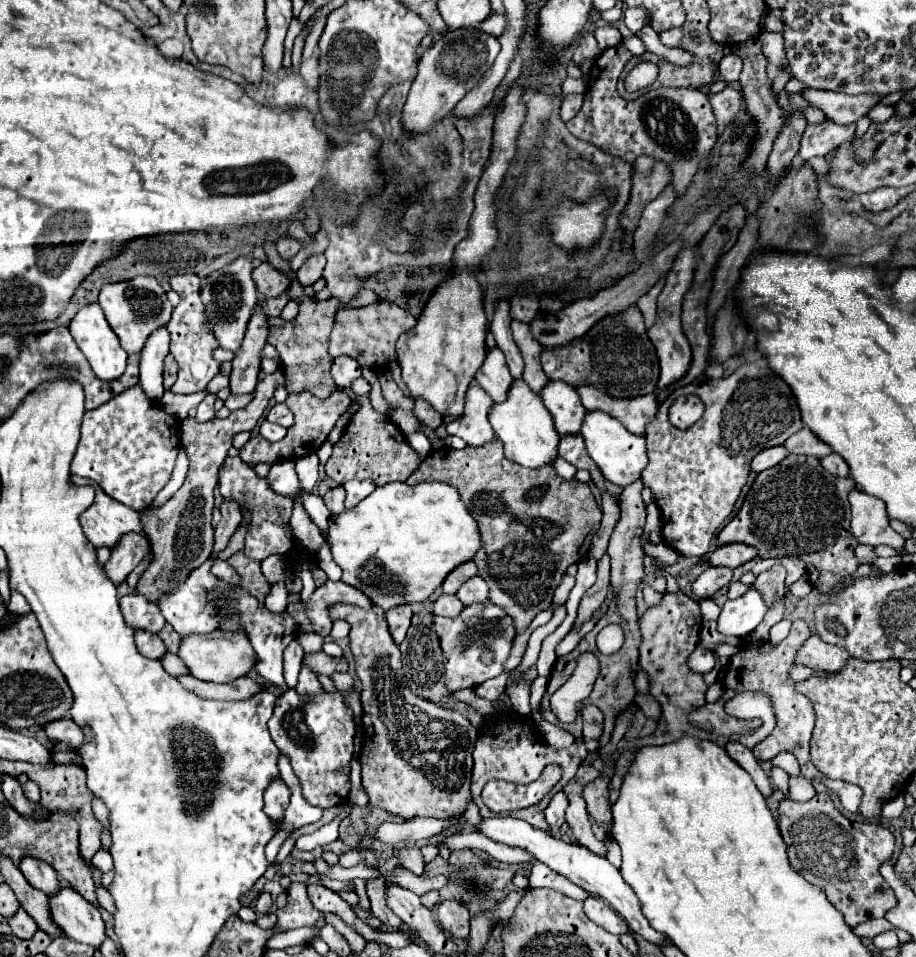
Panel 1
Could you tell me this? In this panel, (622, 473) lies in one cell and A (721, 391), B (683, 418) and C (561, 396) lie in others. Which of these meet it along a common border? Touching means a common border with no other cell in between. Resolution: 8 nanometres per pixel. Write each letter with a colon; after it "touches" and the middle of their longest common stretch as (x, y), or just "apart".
A: touches (647, 457)
B: apart
C: touches (582, 423)

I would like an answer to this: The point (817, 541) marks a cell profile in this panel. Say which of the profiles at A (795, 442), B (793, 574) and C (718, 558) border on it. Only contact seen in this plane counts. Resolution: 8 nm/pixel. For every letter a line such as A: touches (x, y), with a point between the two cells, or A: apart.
A: touches (805, 455)
B: touches (797, 559)
C: touches (741, 543)

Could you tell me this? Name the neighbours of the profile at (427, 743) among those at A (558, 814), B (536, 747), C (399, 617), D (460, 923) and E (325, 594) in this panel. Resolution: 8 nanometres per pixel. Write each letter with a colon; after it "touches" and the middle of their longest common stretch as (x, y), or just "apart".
A: apart
B: touches (473, 765)
C: touches (389, 630)
D: apart
E: touches (347, 603)

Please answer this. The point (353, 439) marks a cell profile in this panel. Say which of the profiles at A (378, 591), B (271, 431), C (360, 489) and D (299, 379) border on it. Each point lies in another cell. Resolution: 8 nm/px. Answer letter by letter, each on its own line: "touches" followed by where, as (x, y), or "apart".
A: touches (391, 482)
B: apart
C: touches (360, 480)
D: apart

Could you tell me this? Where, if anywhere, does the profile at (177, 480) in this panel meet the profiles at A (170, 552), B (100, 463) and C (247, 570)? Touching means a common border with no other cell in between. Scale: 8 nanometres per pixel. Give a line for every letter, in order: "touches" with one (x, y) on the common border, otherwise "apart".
A: touches (182, 483)
B: touches (165, 484)
C: apart

